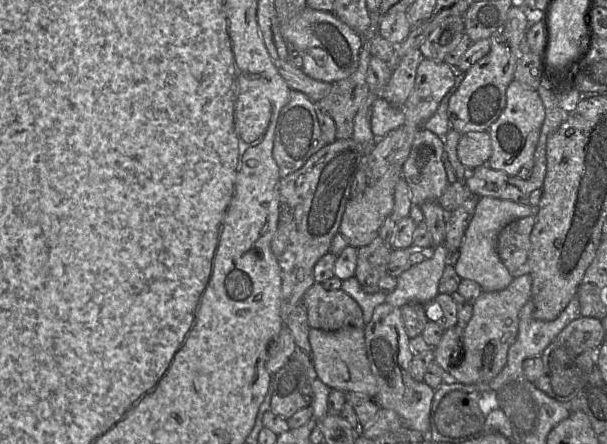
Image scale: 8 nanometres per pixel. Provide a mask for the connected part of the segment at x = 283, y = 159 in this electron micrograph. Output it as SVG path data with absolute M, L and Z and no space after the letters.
M291 91L290 101L281 109L273 144L273 157L279 168L280 178L302 168L307 160L321 148L327 145L318 118L317 104L300 91Z

